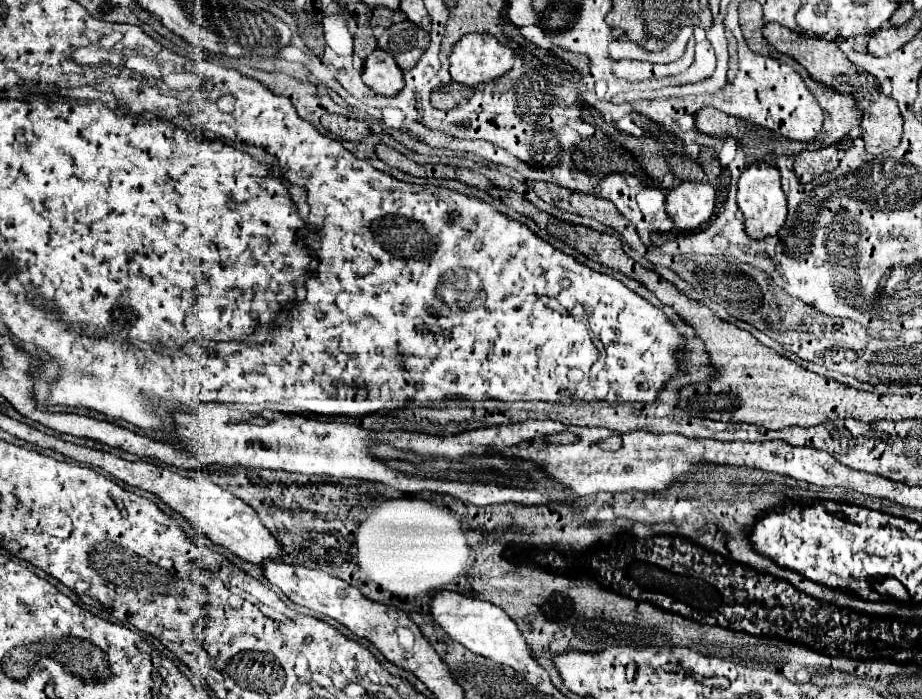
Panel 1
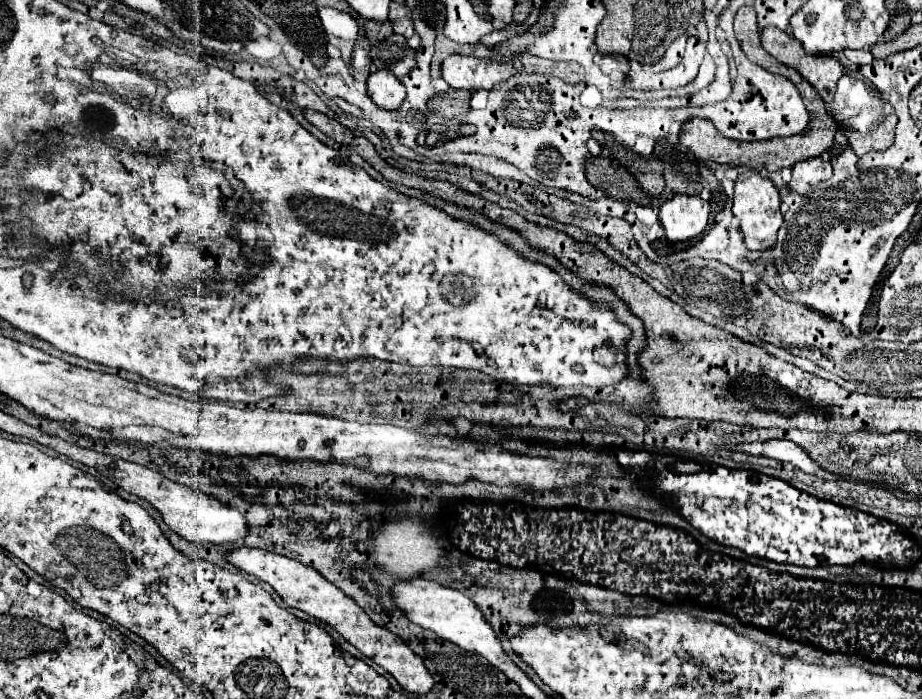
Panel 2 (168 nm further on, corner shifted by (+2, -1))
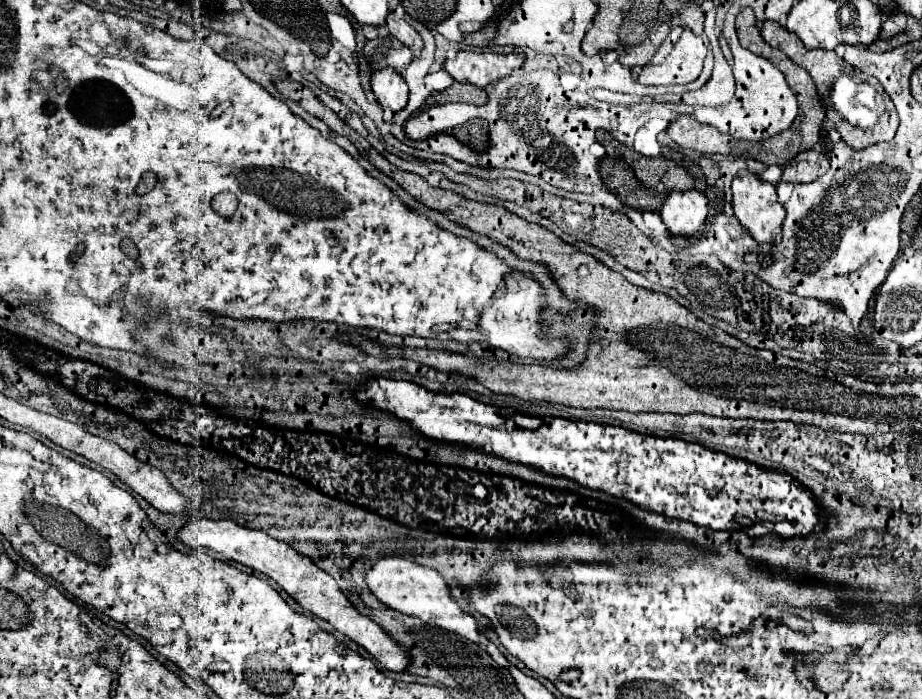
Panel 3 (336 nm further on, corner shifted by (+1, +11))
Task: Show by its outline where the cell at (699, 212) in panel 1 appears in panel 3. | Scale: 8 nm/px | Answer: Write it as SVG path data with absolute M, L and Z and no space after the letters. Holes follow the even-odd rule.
M671 191L661 207L661 217L673 235L693 235L705 223L709 205L701 191Z

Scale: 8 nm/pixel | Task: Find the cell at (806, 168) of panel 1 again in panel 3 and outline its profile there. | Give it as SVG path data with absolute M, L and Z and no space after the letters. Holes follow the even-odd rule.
M813 149L801 151L783 169L781 181L789 181L789 183L811 183L817 177L821 177L823 173L827 173L827 169L829 169L829 159L825 157L825 153L817 153Z

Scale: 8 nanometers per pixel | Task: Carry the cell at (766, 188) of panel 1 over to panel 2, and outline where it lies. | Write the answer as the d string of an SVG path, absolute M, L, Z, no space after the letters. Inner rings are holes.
M746 171L736 179L734 187L734 207L732 213L740 219L740 231L744 233L744 243L752 251L766 251L772 249L776 243L776 233L782 223L780 215L780 195L776 185L762 177L760 173Z

